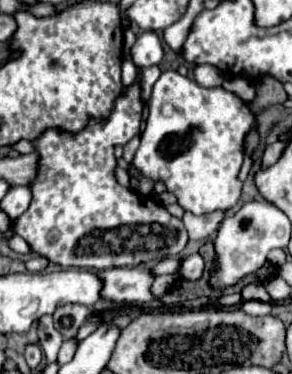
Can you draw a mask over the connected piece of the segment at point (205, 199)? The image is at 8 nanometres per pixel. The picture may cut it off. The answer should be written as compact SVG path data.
M163 71L153 85L147 125L141 133L141 143L133 161L129 163L129 169L141 171L141 175L151 181L163 181L167 191L177 197L177 203L185 211L191 211L195 215L211 213L217 209L227 211L241 197L239 169L243 163L243 143L249 129L255 125L257 123L251 109L237 95L225 91L223 87L199 87L195 81L179 75L177 71Z

